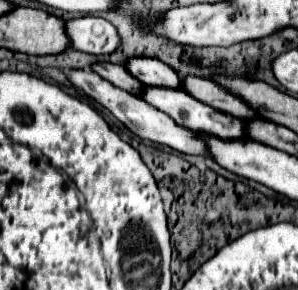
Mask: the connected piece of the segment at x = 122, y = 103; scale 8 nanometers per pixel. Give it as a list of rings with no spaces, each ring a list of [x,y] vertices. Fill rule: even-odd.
[[[85,70],[85,72],[67,72],[69,80],[81,88],[87,96],[95,98],[97,102],[101,102],[119,122],[123,122],[133,134],[137,134],[139,138],[143,140],[149,140],[149,142],[155,142],[155,144],[165,144],[177,152],[183,152],[183,154],[193,154],[193,156],[209,156],[209,148],[207,148],[207,142],[193,130],[189,128],[183,128],[179,126],[173,118],[169,118],[165,112],[157,110],[155,106],[147,104],[143,98],[137,98],[137,96],[129,96],[129,92],[121,90],[121,88],[115,88],[111,82],[107,82],[105,78],[101,78],[99,74],[95,74],[93,70]]]

